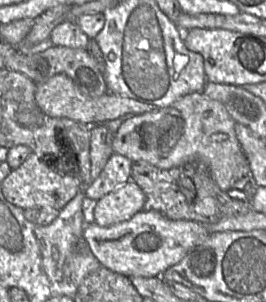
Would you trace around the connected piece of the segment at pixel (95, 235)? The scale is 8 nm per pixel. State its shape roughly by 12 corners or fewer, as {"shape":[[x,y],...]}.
{"shape":[[144,210],[83,236],[102,267],[160,276],[210,234]]}

